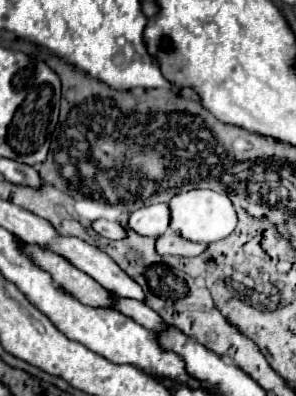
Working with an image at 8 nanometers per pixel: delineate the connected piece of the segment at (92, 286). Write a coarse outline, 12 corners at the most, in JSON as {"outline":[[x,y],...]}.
{"outline":[[39,244],[25,252],[81,304],[117,308],[117,298],[57,252]]}

